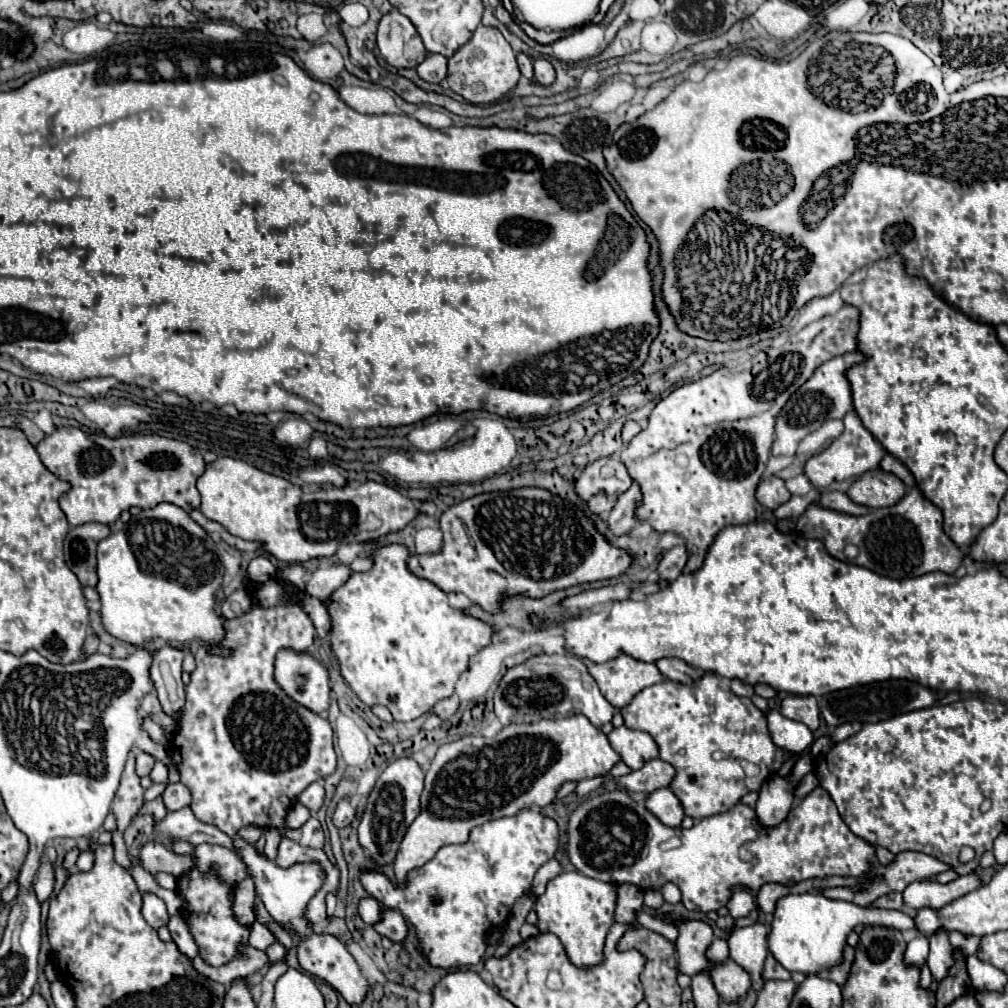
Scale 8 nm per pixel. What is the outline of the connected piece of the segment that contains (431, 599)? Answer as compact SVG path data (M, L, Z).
M404 544L376 546L372 552L372 568L368 572L354 572L326 602L332 622L330 644L342 678L364 704L386 706L398 722L410 722L430 712L436 702L452 696L458 678L468 670L470 658L480 648L490 646L494 638L490 624L452 608L444 590L412 574L408 570L408 558L410 550Z

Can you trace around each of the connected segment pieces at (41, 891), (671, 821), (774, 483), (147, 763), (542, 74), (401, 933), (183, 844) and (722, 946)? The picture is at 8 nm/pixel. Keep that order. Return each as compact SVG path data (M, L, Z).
M44 858L40 864L40 870L36 874L34 892L36 892L38 900L44 902L46 898L50 898L52 890L54 890L54 864L48 858Z
M660 788L654 790L648 798L646 798L646 808L658 816L658 820L666 826L680 826L684 814L684 808L680 804L680 800L676 800L674 792L668 788Z
M770 476L770 478L764 478L756 490L756 500L770 508L770 510L776 510L780 504L788 502L790 500L790 492L786 490L784 486L784 480L778 478L778 476Z
M136 752L136 772L138 776L148 776L156 758L148 756L148 752Z
M538 58L538 60L534 60L534 76L536 76L538 84L548 86L548 84L552 84L556 80L556 70L548 60Z
M382 908L380 920L374 924L374 930L386 938L390 938L392 942L404 942L406 938L406 920L402 918L402 914L398 910L390 910L390 908Z
M176 840L176 844L170 844L170 850L178 856L192 856L194 852L194 844L188 844L188 840Z
M716 938L716 940L712 942L712 946L708 948L706 956L708 956L712 962L722 962L722 960L726 960L726 956L728 956L728 944L726 944L726 940Z

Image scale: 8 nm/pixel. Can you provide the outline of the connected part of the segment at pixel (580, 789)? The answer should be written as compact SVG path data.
M592 778L592 779L582 780L578 782L574 790L574 793L578 797L583 797L589 794L590 792L594 792L594 790L596 790L596 788L598 788L598 786L602 784L602 782L604 782L604 778Z

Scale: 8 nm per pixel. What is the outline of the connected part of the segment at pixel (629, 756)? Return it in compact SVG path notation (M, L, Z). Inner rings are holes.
M620 726L608 734L608 740L622 756L622 762L632 770L640 770L648 760L658 758L658 744L652 740L652 736L648 736L648 732Z

